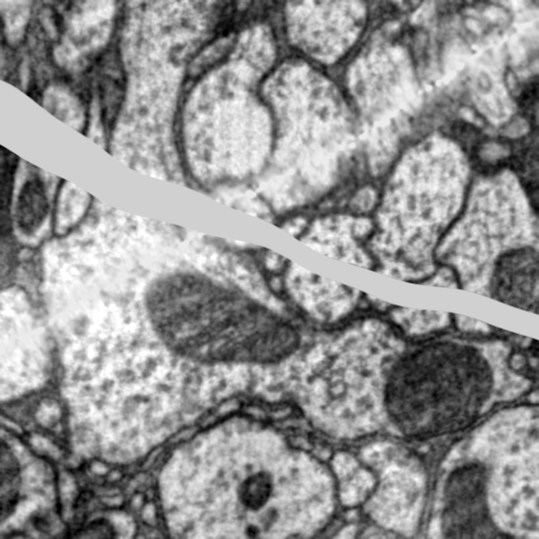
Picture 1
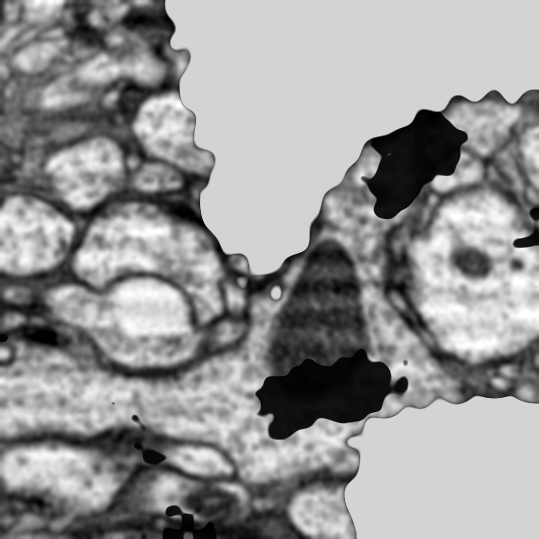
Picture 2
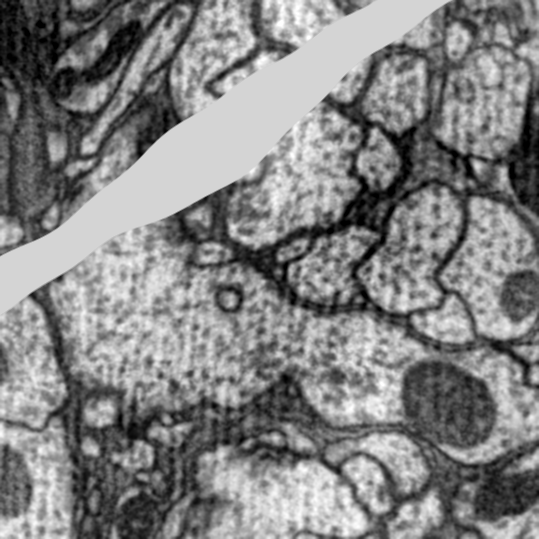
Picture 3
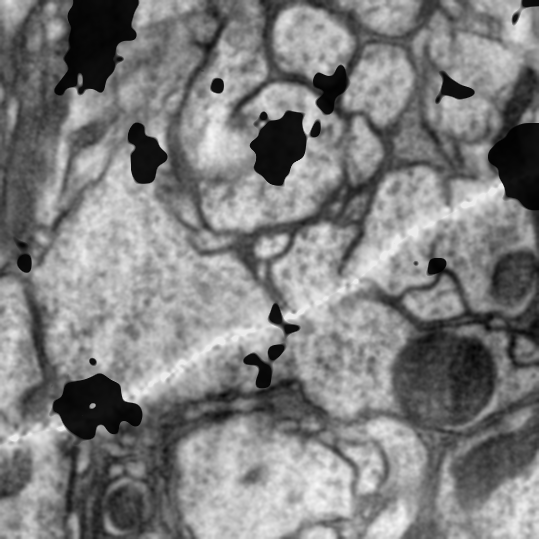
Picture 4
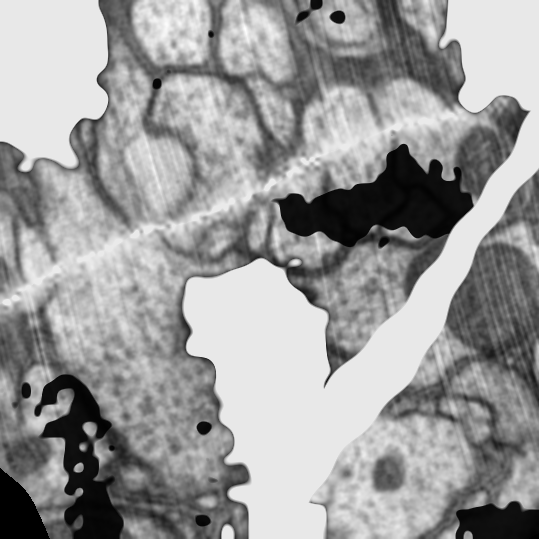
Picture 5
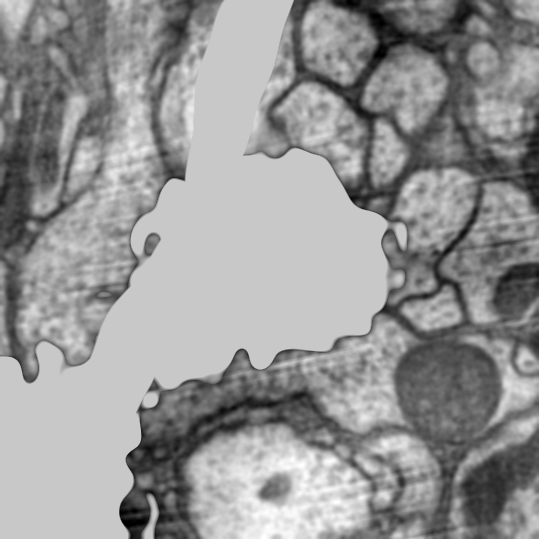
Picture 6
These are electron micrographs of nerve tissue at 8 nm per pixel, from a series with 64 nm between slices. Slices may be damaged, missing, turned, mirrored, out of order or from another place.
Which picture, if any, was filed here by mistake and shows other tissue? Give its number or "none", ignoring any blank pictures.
none

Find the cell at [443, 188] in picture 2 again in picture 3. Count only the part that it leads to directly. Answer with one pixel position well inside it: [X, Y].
[371, 482]

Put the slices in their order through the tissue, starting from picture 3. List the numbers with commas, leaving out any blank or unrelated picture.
3, 4, 6, 5, 1, 2

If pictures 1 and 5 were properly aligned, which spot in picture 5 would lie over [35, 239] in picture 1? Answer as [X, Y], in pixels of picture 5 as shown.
[33, 307]

